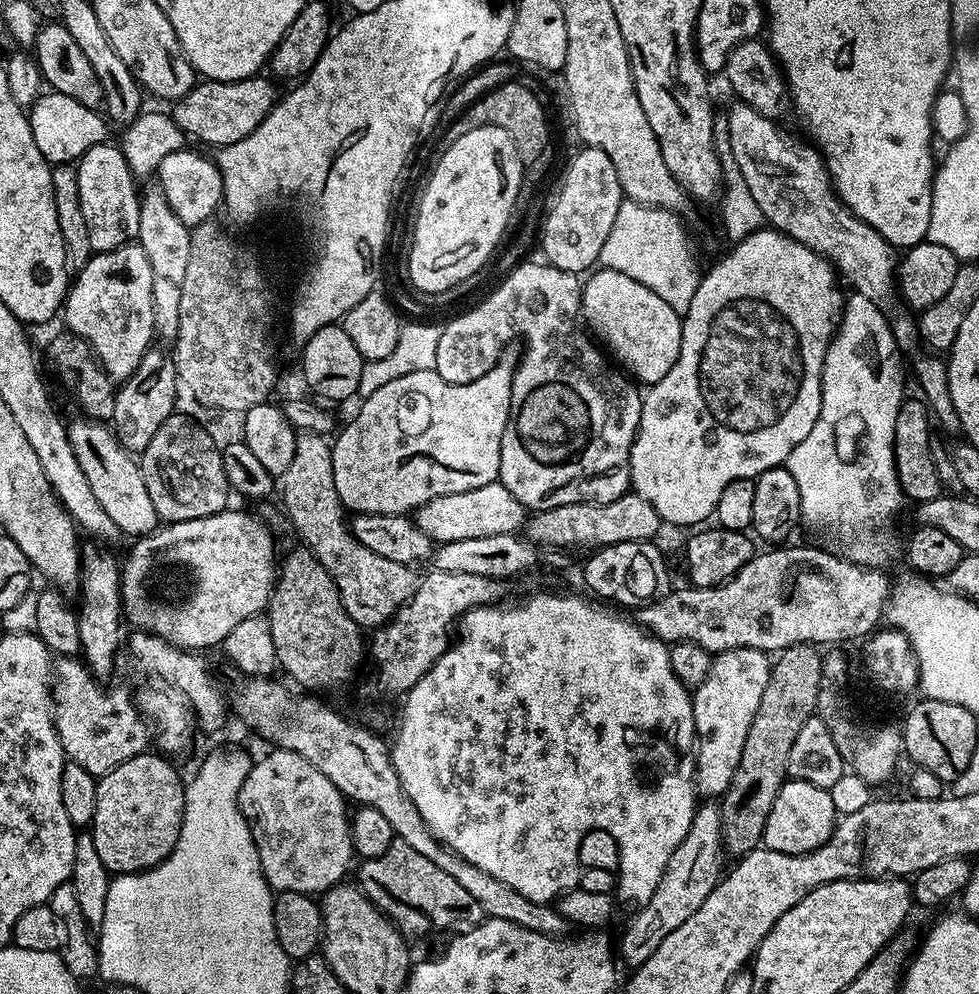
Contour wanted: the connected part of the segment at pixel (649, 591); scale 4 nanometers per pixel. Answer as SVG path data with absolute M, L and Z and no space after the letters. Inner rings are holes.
M643 540L618 542L595 549L589 555L592 557L584 564L584 584L593 592L589 593L601 601L621 604L624 608L632 608L631 610L638 610L642 605L665 596L673 587L674 581L668 577L668 564L658 545L651 540Z

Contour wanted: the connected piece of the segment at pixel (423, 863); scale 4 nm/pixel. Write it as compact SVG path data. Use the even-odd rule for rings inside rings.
M393 839L392 845L378 858L360 860L360 869L354 877L355 883L374 907L380 909L389 920L393 921L405 937L428 936L431 932L448 932L447 934L461 934L477 928L480 921L485 919L485 913L478 901L471 897L465 887L460 886L454 878L450 877L441 867L434 866L429 858L418 854L413 847L400 839Z

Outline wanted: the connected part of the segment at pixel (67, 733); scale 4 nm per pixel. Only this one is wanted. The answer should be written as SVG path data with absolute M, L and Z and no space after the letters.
M60 658L54 664L52 720L71 763L90 770L94 777L105 776L126 758L149 751L150 725L140 714L137 701L124 688L104 688L80 658Z

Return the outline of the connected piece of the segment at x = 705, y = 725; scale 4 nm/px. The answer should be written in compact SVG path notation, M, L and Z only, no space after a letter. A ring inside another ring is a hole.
M735 648L717 652L712 657L710 674L706 674L704 681L692 692L694 726L698 737L696 790L701 797L723 797L725 790L730 786L734 770L738 770L738 758L742 758L742 746L746 746L746 734L750 730L750 722L754 722L754 714L758 714L758 702L762 702L762 690L766 690L771 669L769 653L759 652L756 648Z

